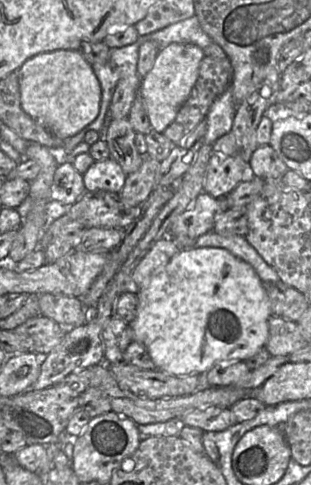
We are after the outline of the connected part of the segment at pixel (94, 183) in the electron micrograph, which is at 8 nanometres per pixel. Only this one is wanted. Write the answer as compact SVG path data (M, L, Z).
M110 157L104 161L95 161L82 176L85 189L88 192L120 193L127 174L119 163Z

